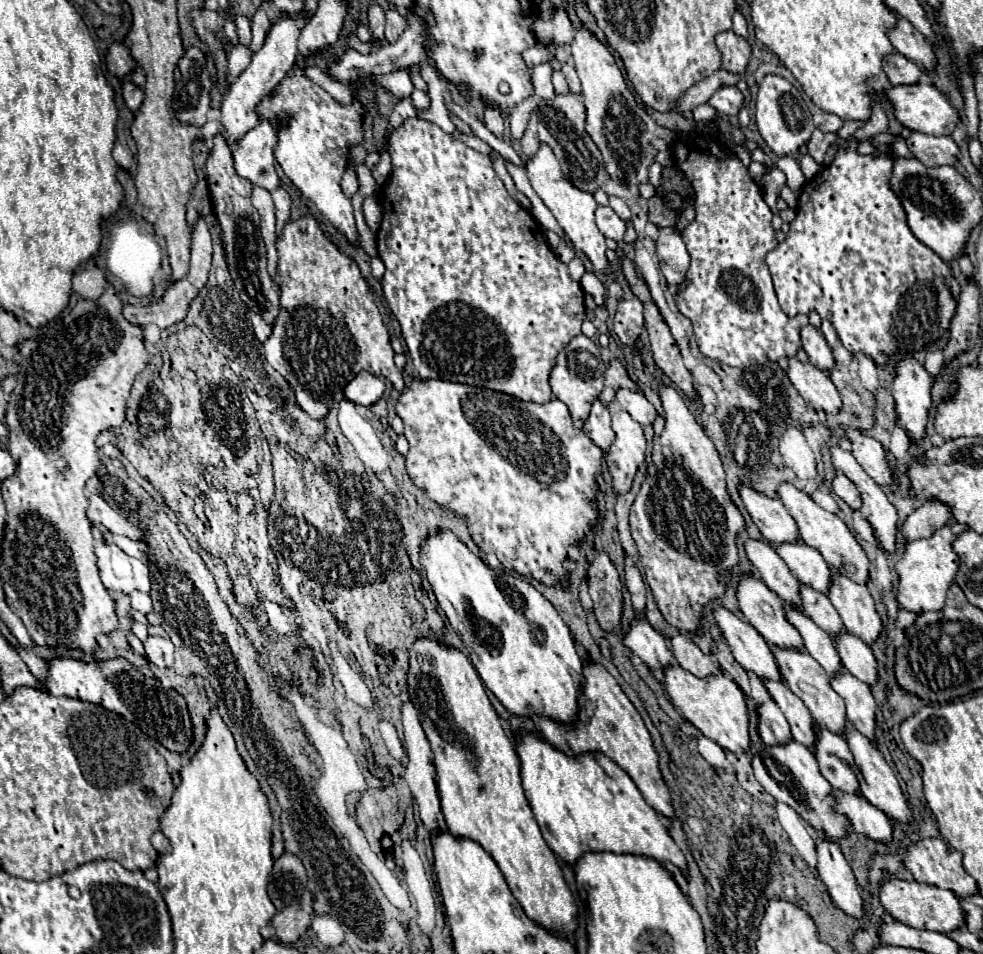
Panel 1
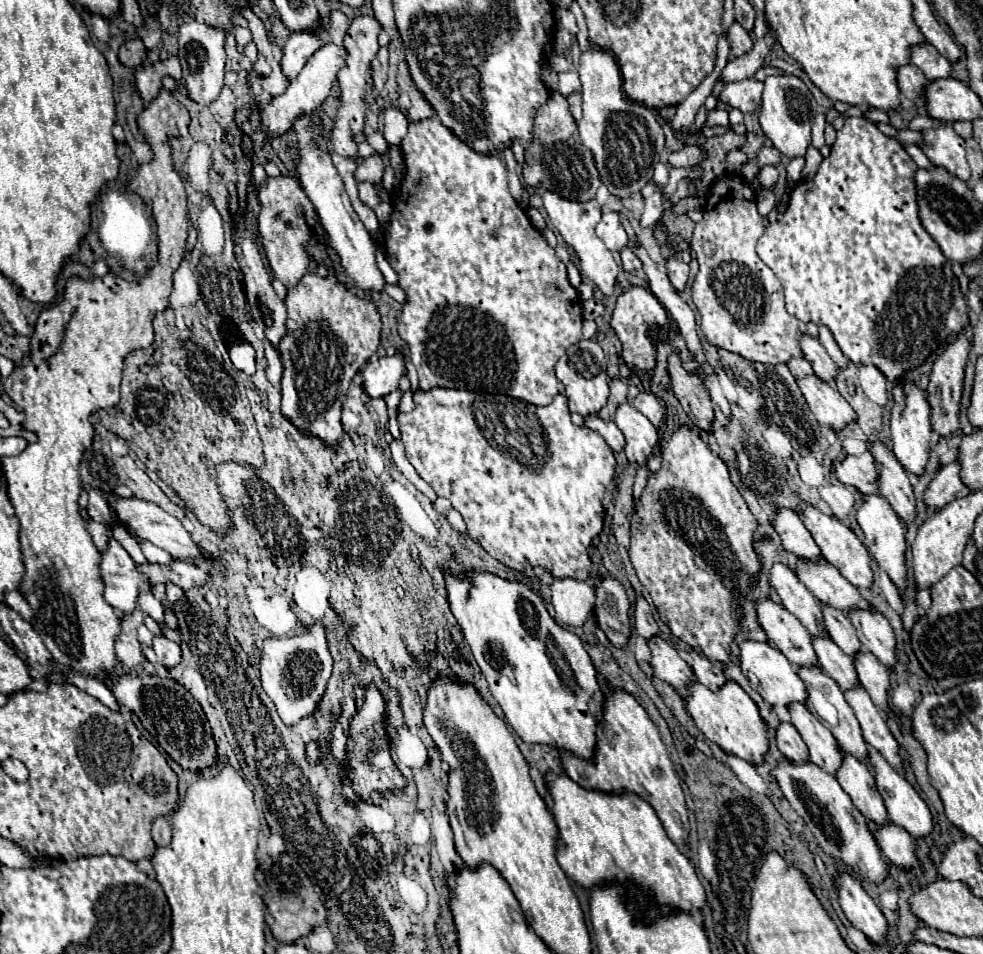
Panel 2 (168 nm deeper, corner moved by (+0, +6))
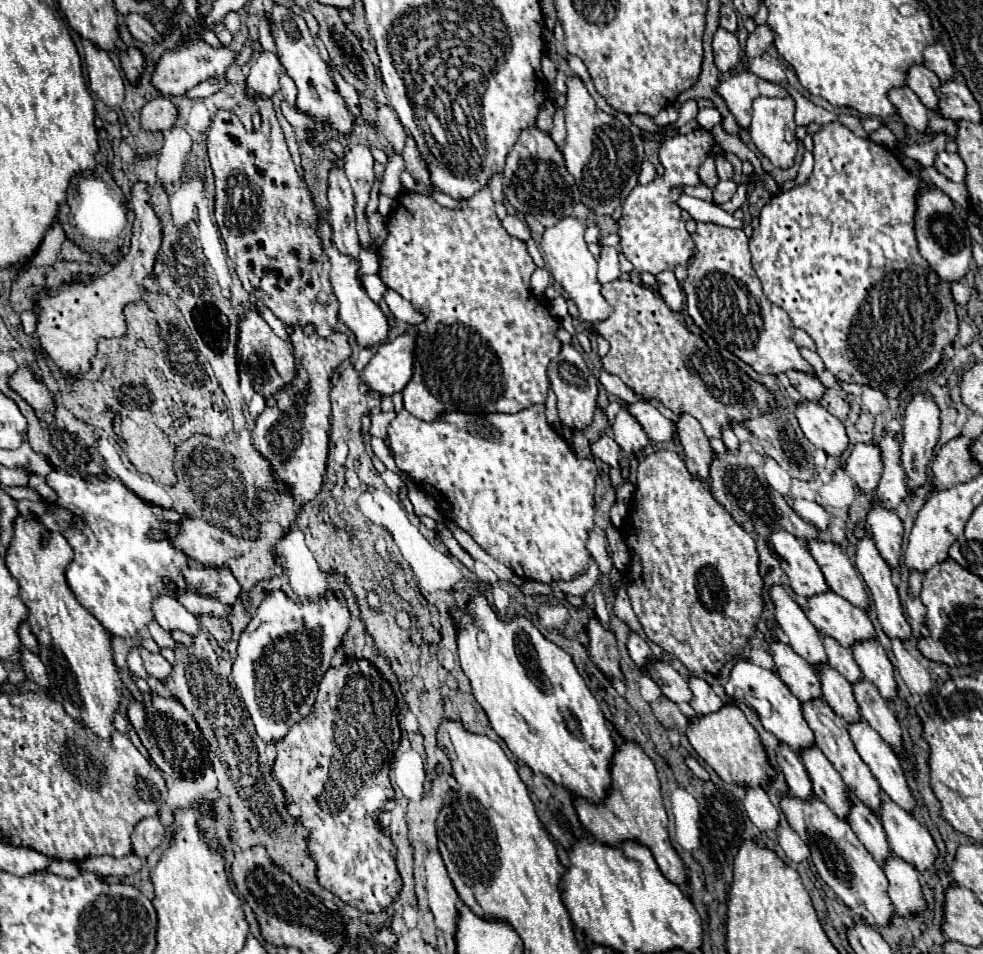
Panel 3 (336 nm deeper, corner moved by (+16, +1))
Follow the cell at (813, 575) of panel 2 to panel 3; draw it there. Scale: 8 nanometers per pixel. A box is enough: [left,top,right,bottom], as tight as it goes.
[806,591,874,647]

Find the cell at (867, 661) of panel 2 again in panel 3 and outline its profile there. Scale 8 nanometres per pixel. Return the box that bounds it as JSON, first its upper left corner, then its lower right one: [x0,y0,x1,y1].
[854,681,904,755]

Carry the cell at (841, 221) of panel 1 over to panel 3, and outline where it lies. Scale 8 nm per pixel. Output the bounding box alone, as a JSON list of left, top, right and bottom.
[750,123,958,397]

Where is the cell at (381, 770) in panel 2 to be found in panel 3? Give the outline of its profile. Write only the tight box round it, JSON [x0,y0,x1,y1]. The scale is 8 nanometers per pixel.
[272,659,402,911]

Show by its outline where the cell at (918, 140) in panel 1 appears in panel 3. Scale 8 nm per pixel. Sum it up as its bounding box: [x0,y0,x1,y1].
[936,151,966,183]

